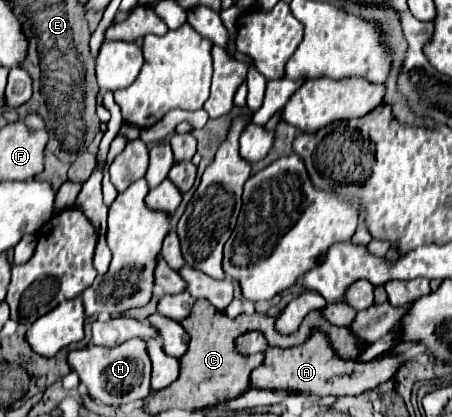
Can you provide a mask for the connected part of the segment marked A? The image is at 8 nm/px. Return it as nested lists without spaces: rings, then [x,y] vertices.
[[[314,333],[306,343],[282,349],[282,347],[268,347],[264,351],[266,359],[264,363],[252,371],[250,375],[250,387],[252,389],[270,389],[270,391],[292,391],[292,393],[304,393],[304,395],[362,395],[380,383],[388,381],[396,369],[404,363],[402,359],[394,357],[378,357],[368,363],[360,361],[346,361],[340,359],[324,333]]]

